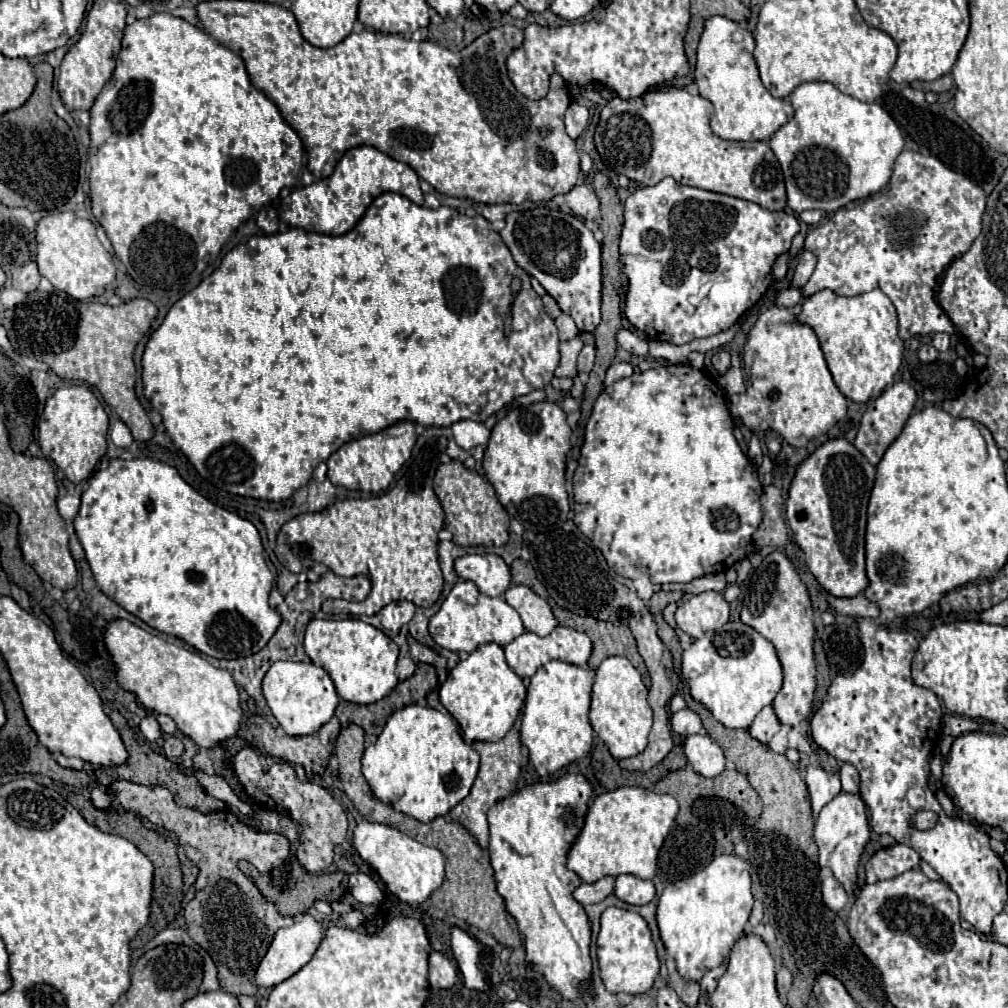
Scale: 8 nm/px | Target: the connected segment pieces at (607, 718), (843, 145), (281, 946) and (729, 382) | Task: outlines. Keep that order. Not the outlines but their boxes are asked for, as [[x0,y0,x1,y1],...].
[[590,656,652,758],[770,82,904,214],[254,914,322,988],[718,352,746,396]]

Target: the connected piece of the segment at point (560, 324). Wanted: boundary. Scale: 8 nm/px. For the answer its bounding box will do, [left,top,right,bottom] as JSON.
[556,314,578,341]

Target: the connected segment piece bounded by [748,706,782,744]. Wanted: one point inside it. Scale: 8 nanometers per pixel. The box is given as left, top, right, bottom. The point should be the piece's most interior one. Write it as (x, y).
(766, 724)

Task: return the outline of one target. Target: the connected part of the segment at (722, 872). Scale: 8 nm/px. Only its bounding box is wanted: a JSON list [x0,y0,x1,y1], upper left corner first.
[656,854,754,982]

